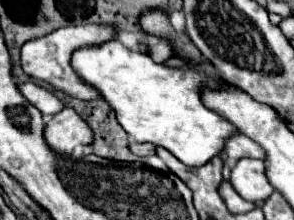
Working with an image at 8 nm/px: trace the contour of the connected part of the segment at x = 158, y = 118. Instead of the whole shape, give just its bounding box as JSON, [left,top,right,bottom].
[71,41,235,167]

